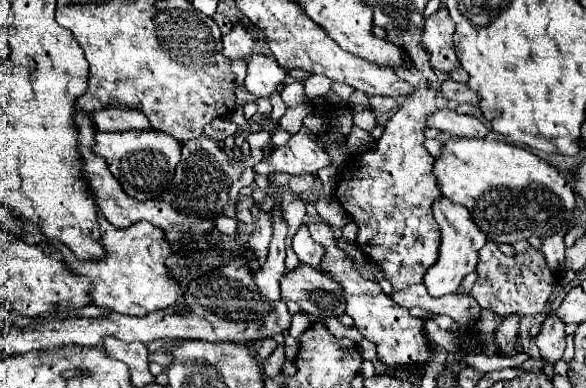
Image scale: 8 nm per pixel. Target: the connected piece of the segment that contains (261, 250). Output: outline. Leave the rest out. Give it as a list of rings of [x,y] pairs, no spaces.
[[[252,206],[252,216],[254,216],[254,232],[248,238],[248,248],[252,248],[260,268],[264,266],[268,258],[268,244],[272,238],[272,224],[270,224],[270,214],[262,212],[258,206]]]

